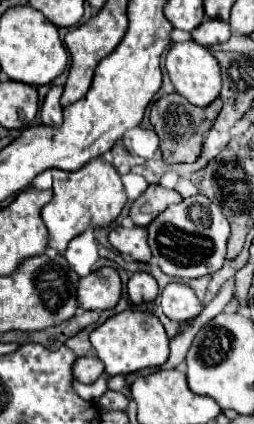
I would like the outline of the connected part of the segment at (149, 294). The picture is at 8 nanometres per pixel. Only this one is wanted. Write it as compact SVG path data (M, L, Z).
M137 272L127 282L127 294L133 304L153 302L157 298L157 282L147 272Z

